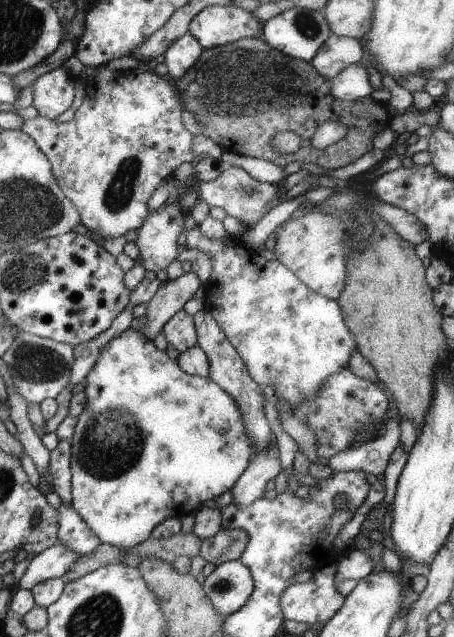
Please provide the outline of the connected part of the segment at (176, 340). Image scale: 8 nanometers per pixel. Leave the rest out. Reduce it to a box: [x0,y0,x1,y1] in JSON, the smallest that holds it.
[161,309,197,352]

